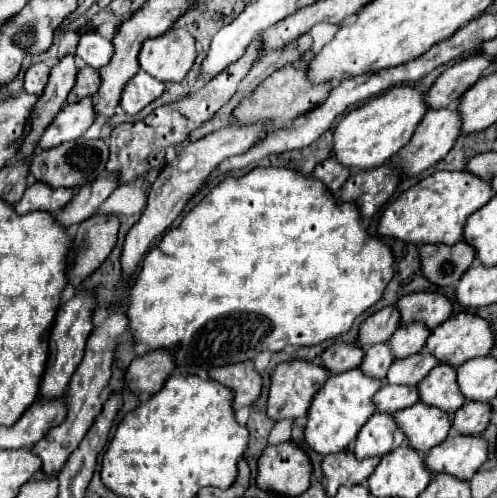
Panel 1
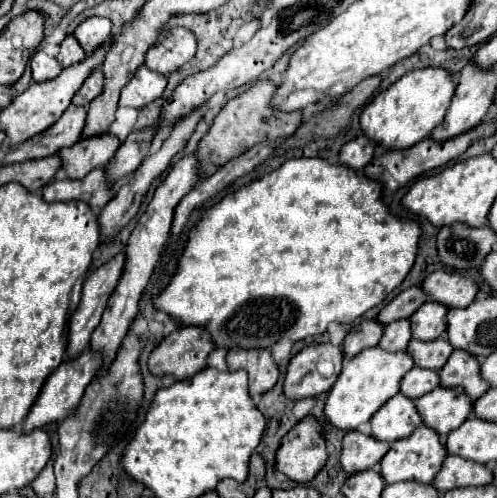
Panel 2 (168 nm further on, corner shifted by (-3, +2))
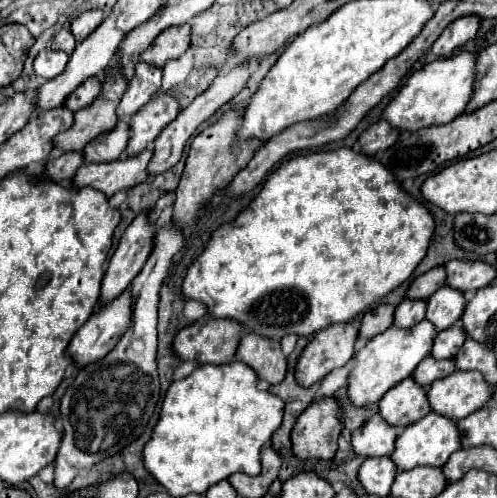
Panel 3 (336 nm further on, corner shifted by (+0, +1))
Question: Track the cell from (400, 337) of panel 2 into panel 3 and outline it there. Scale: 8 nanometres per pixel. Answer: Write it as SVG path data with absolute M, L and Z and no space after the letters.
M405 300L395 308L395 320L393 326L395 328L411 328L415 324L419 324L425 318L425 308L427 302L425 300Z

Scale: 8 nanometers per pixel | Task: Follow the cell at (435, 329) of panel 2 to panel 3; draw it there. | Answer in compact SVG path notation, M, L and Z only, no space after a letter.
M443 286L427 300L425 320L429 320L441 332L441 330L453 326L461 318L465 304L467 304L465 294L449 288L449 286Z

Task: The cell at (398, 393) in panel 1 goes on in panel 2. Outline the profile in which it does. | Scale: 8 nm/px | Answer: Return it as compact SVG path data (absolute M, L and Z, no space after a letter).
M414 367L406 373L406 377L402 379L402 393L418 399L424 393L430 393L432 389L436 389L440 385L440 375L434 369L422 369L422 367Z

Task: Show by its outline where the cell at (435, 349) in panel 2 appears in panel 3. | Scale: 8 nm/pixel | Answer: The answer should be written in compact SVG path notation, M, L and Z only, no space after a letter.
M455 324L443 332L439 332L435 336L435 342L431 346L431 356L439 358L439 360L447 360L453 358L459 350L459 346L463 346L465 342L465 332L461 324Z

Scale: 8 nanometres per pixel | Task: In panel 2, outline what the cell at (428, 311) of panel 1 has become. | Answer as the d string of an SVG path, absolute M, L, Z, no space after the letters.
M434 271L424 279L422 289L430 293L432 301L450 305L452 309L452 307L468 307L474 301L480 287L474 279L464 277L462 273Z

